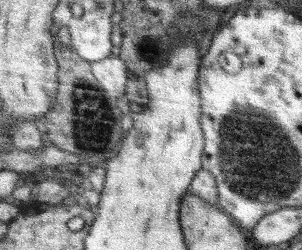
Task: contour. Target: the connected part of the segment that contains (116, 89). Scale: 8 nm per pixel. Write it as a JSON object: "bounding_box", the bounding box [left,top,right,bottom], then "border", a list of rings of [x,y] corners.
{"bounding_box":[91,54,129,98],"border":[[[114,54],[91,63],[92,74],[111,98],[121,98],[127,85],[129,73],[123,60]]]}

